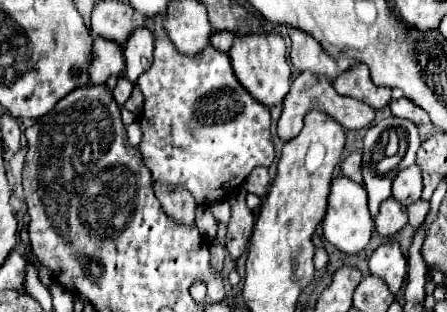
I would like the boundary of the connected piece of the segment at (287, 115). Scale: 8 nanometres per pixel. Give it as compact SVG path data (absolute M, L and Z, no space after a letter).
M301 72L293 84L291 84L291 90L289 94L285 96L283 100L283 112L281 112L281 118L279 118L279 124L277 124L277 134L281 140L291 140L295 138L301 128L303 128L303 116L311 110L311 108L317 108L317 110L325 110L329 116L333 116L345 130L359 130L367 124L373 122L375 118L375 110L369 108L367 104L355 100L355 98L349 98L349 96L343 96L339 94L335 88L333 88L333 80L323 80L323 76L311 76L311 72Z

